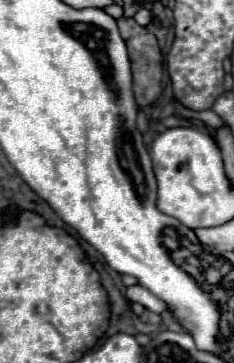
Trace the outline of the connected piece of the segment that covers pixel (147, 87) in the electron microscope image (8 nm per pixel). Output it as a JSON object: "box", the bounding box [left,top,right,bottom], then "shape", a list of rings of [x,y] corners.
{"box":[118,18,162,106],"shape":[[[120,18],[118,28],[128,46],[128,54],[132,62],[136,102],[138,106],[148,106],[162,92],[160,86],[162,54],[156,36],[150,34],[144,26],[136,24],[134,18]]]}

